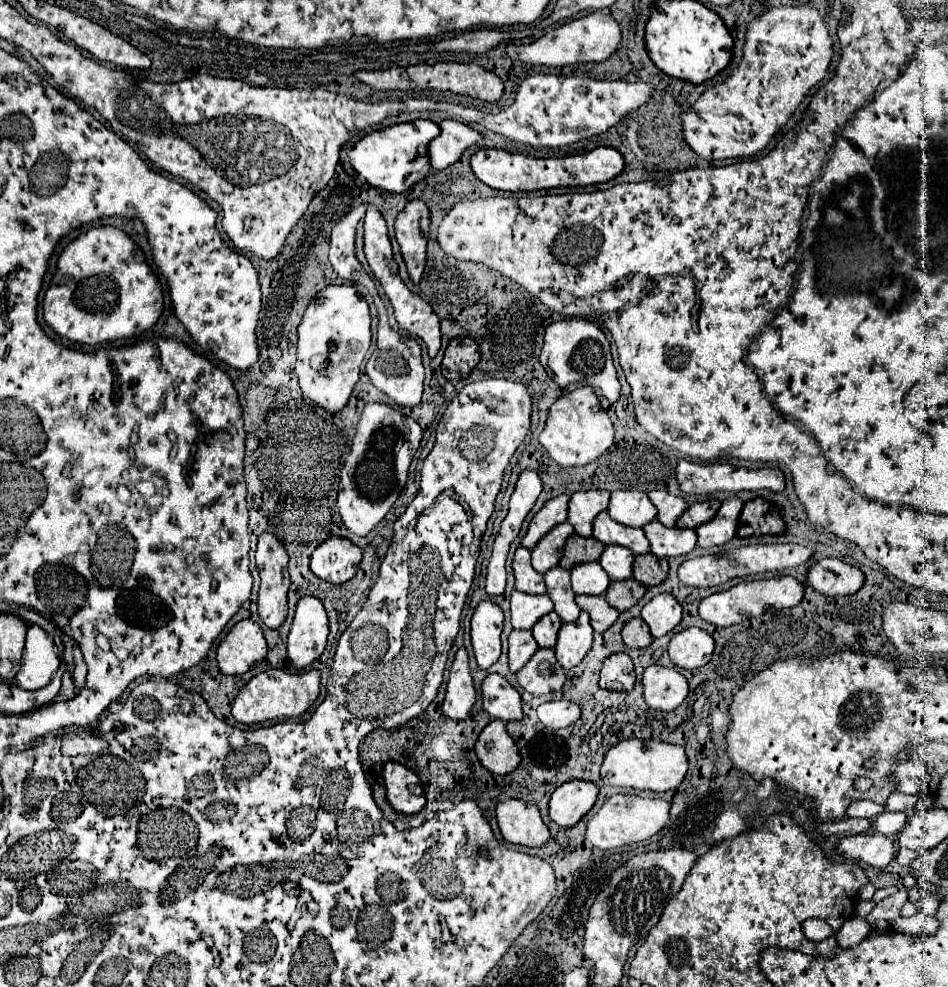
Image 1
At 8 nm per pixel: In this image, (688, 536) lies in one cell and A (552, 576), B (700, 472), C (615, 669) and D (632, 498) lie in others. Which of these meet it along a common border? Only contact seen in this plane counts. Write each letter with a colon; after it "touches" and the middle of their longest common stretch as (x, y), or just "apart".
A: apart
B: apart
C: apart
D: touches (648, 522)

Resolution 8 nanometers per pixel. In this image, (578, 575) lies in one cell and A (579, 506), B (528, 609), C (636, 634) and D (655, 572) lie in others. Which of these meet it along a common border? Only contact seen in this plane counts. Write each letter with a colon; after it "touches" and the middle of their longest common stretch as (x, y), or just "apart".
A: apart
B: apart
C: apart
D: apart

